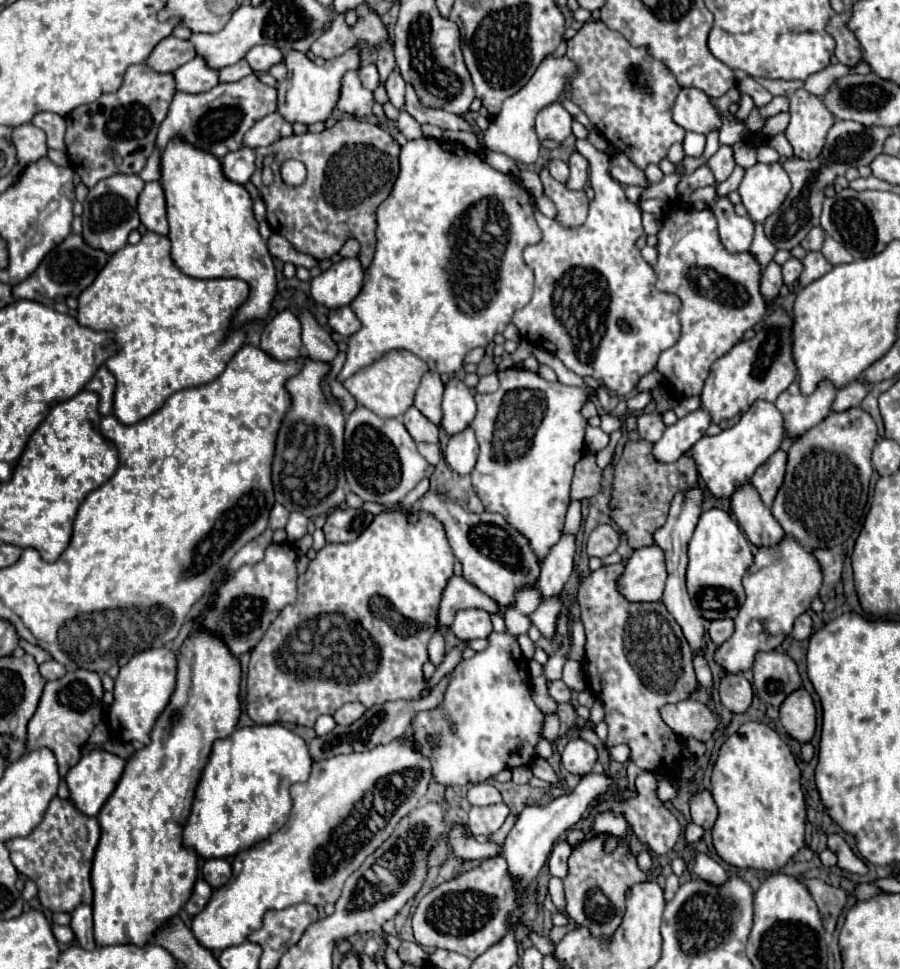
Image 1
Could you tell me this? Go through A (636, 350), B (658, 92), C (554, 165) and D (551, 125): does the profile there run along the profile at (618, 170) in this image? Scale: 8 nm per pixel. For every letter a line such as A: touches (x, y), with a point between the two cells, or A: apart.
A: touches (611, 174)
B: touches (631, 160)
C: apart
D: apart

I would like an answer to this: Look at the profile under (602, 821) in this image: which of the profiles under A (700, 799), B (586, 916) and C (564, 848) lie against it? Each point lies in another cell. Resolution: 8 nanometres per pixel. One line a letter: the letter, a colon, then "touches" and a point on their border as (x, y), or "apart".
A: apart
B: touches (624, 847)
C: apart

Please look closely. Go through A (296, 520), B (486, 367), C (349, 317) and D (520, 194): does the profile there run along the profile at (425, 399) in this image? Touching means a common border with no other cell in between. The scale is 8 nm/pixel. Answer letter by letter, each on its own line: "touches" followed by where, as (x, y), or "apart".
A: apart
B: apart
C: apart
D: touches (437, 373)

